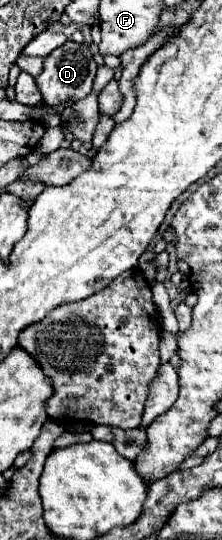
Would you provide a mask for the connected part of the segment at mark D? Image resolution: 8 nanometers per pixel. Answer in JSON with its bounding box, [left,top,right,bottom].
[35,41,97,107]

